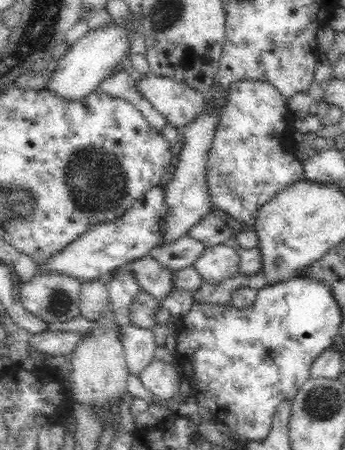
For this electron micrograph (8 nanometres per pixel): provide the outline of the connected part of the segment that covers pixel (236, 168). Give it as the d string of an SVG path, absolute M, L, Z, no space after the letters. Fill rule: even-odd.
M244 79L244 81L238 83L232 83L230 85L229 103L226 108L222 110L222 115L220 115L220 123L218 123L218 129L215 133L215 138L212 140L211 146L208 150L207 162L206 162L206 183L211 195L212 205L216 205L226 213L230 214L236 221L243 224L244 228L249 228L254 225L258 213L260 213L262 207L266 205L280 190L288 187L292 182L297 182L298 180L304 179L305 175L303 172L303 167L301 160L298 159L293 153L282 151L282 145L280 144L283 140L284 131L291 127L292 117L290 111L287 107L287 98L284 97L273 85L266 83L264 81L250 81L249 79Z

